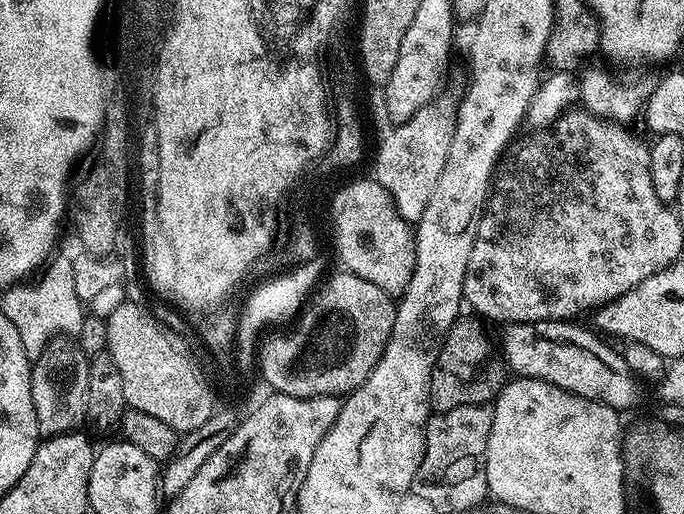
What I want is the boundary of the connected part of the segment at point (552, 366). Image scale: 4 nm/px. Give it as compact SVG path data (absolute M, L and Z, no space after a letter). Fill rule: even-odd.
M543 320L529 324L510 324L504 332L503 359L517 377L545 380L587 400L597 400L617 410L632 408L640 396L640 384L623 355L607 344L595 331L579 328L566 320Z

